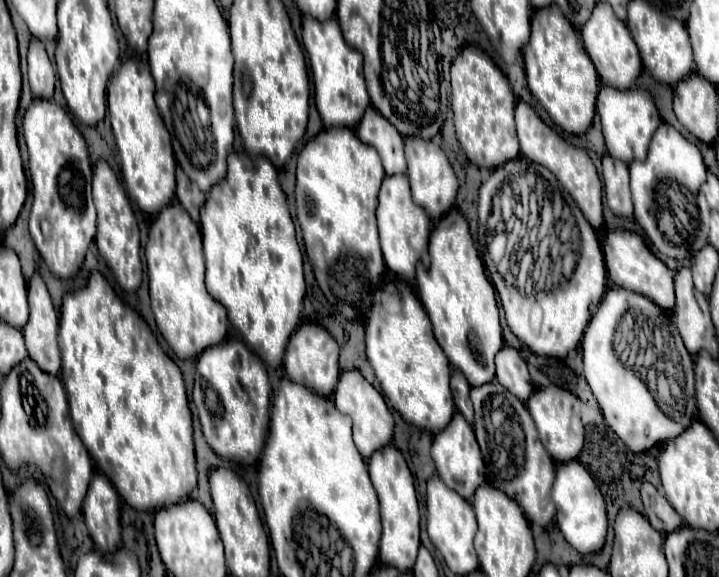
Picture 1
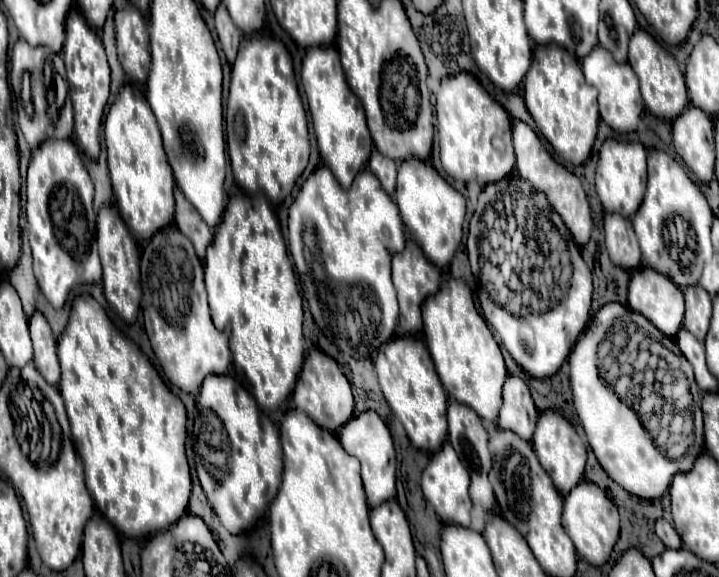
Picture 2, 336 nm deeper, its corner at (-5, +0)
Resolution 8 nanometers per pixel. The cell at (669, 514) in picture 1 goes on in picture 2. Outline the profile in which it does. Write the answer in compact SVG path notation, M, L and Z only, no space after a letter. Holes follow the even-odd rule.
M657 520L657 524L655 524L655 532L657 532L657 536L661 538L661 542L667 546L667 548L671 548L671 550L679 550L681 548L681 538L679 538L679 534L675 532L675 528L669 524L669 522L665 522L665 520Z

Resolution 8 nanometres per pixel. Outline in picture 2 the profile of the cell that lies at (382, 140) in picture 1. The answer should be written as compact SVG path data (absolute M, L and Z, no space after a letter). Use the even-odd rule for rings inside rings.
M373 150L369 158L369 170L377 176L383 190L393 196L395 190L395 178L397 178L397 164L391 158L385 158L379 150Z

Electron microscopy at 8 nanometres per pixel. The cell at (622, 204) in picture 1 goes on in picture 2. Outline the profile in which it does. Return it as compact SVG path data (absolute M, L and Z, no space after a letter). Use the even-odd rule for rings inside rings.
M621 214L605 216L605 244L615 266L623 270L637 270L641 266L637 236L633 234L633 224L629 218L621 218Z

